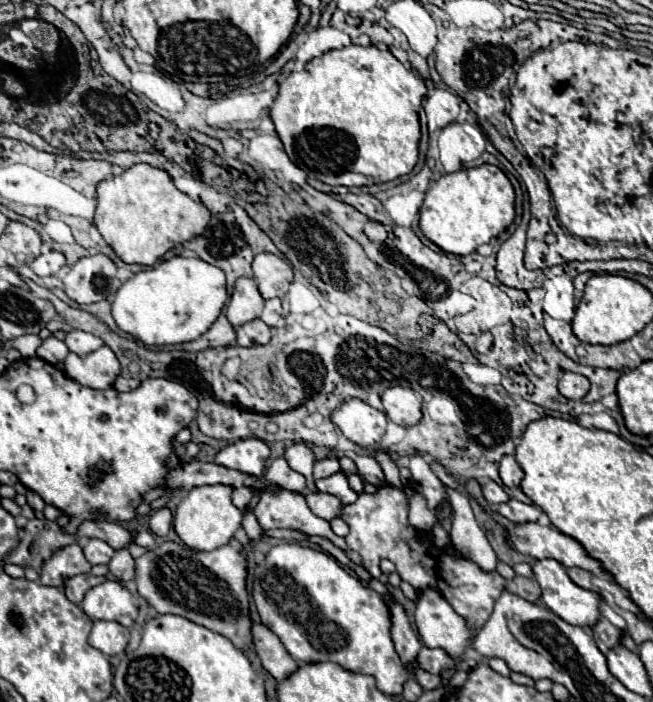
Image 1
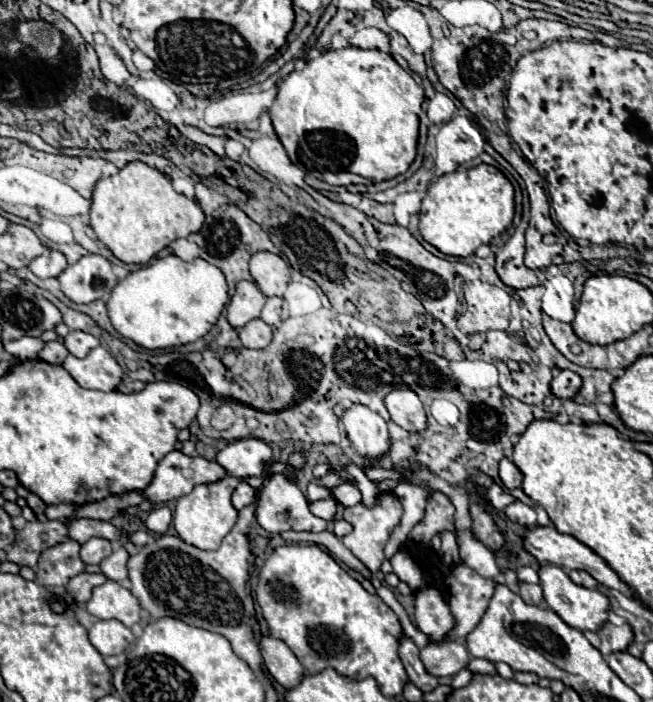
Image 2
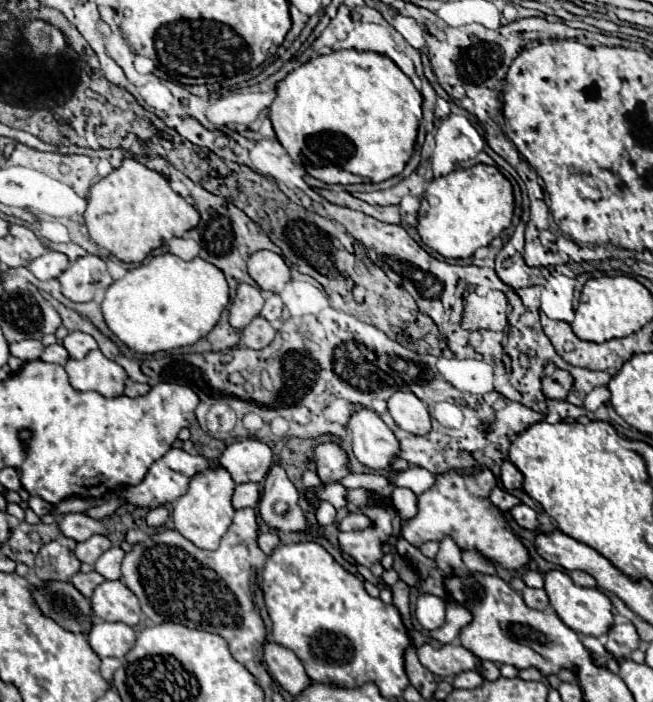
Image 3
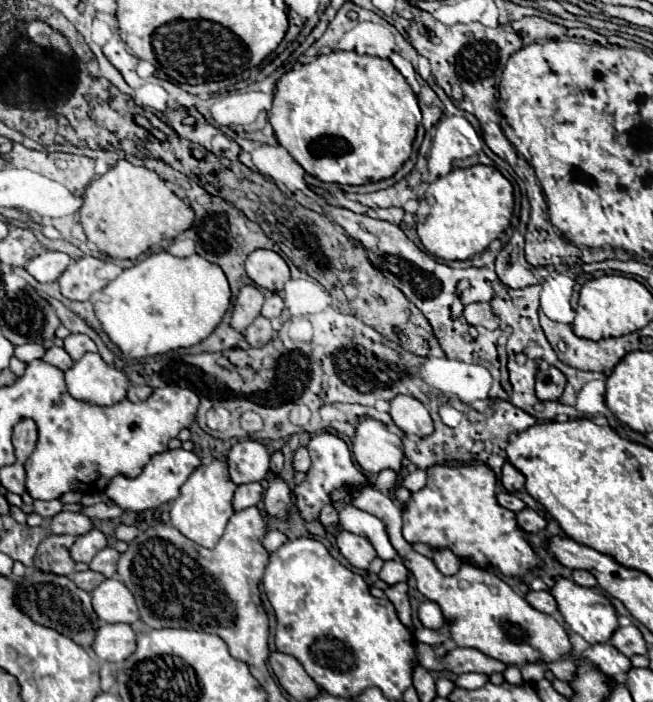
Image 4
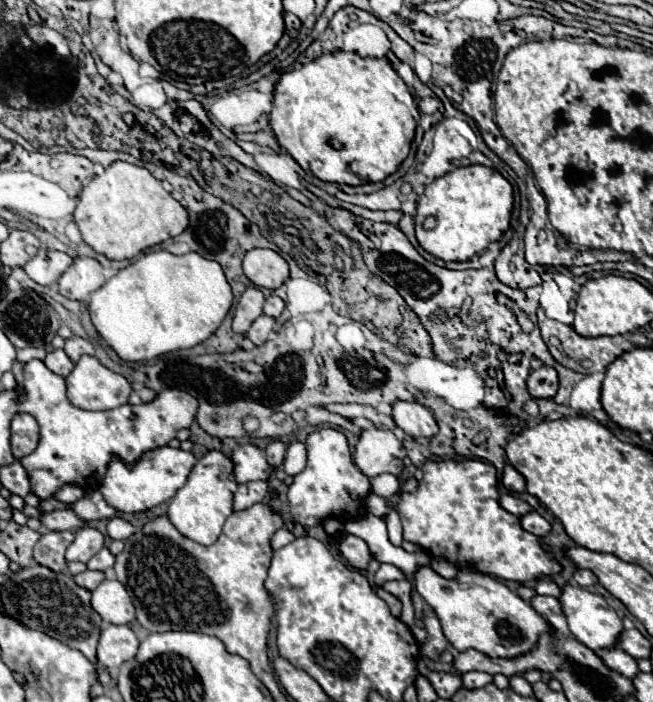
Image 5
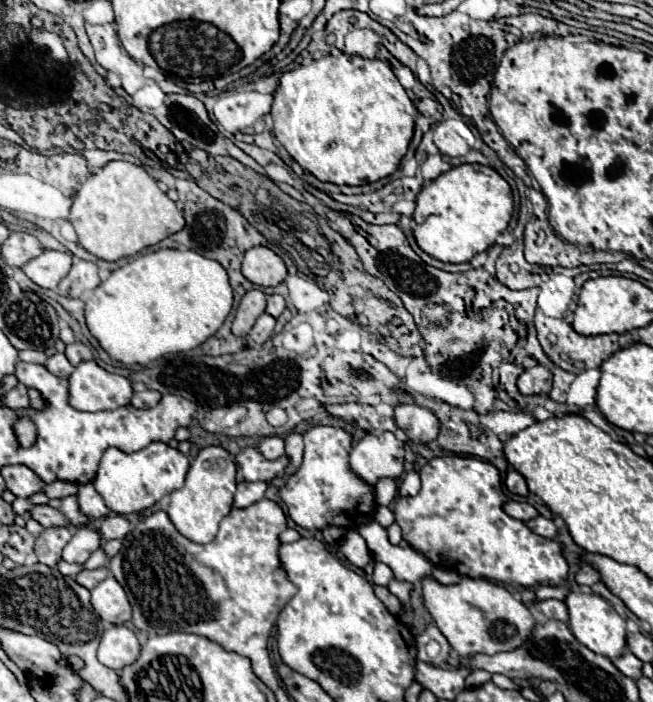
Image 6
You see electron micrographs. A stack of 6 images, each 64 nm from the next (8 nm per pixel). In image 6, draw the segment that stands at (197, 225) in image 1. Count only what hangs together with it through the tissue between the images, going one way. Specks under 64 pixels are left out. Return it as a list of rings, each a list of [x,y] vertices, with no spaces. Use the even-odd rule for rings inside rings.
[[[116,160],[92,174],[76,192],[70,222],[76,228],[78,242],[90,254],[102,260],[120,260],[136,256],[144,248],[180,232],[184,228],[184,212],[158,188],[158,182],[142,166]]]

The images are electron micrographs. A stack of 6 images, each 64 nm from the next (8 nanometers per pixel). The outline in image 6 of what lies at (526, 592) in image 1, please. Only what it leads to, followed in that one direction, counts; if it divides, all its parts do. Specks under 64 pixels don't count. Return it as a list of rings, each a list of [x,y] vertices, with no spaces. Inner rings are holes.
[[[536,600],[534,606],[548,618],[568,622],[568,610],[566,610],[566,604],[562,600]]]

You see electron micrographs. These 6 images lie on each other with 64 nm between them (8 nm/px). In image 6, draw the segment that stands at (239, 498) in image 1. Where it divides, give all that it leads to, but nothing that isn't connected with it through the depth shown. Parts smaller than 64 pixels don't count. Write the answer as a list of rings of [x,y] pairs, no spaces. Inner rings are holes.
[[[242,482],[242,484],[238,484],[238,490],[234,494],[234,506],[236,508],[252,506],[254,502],[264,498],[266,488],[268,488],[266,482]]]

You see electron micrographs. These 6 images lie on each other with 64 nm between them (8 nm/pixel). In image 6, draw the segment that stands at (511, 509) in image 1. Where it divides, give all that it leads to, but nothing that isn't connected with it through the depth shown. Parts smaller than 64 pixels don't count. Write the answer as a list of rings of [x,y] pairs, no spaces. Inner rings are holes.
[[[536,516],[536,518],[528,520],[526,526],[528,526],[534,534],[544,536],[544,538],[554,538],[554,534],[556,534],[554,522],[552,522],[552,520],[546,520],[546,518],[542,518],[542,516]]]

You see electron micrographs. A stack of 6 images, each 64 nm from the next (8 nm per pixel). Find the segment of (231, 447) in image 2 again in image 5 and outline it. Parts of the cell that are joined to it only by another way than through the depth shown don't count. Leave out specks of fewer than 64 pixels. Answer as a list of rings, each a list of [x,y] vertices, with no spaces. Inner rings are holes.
[[[240,444],[230,456],[234,464],[234,478],[238,484],[262,480],[272,474],[272,468],[266,462],[266,454],[256,444]]]

